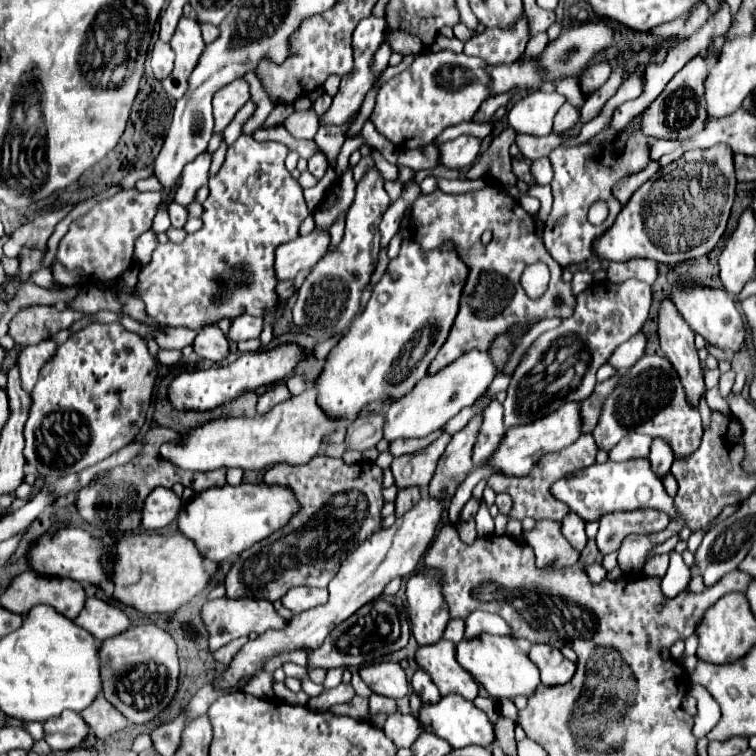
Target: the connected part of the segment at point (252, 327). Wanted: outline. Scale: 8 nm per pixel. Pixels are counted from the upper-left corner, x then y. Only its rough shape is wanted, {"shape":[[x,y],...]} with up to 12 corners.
{"shape":[[253,316],[233,320],[229,340],[259,338],[263,320]]}

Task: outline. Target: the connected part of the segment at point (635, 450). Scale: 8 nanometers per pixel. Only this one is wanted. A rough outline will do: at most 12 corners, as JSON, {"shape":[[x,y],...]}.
{"shape":[[629,434],[611,452],[611,462],[647,458],[651,438]]}

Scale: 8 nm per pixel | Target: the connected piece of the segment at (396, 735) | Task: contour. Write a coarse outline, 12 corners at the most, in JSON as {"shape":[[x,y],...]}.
{"shape":[[397,712],[383,731],[397,748],[409,748],[419,738],[417,718]]}

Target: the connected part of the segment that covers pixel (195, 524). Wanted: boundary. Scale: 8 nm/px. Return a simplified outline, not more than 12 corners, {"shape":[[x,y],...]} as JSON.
{"shape":[[265,484],[207,488],[179,532],[221,562],[285,526],[299,504]]}

